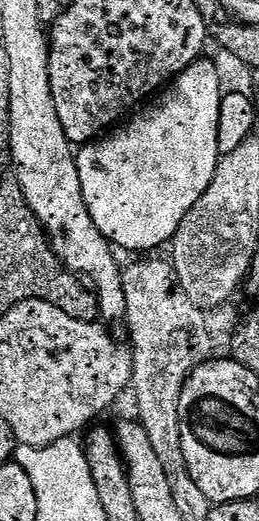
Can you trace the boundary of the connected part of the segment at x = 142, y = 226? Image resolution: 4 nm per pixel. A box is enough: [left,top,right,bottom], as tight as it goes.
[75,60,225,250]

